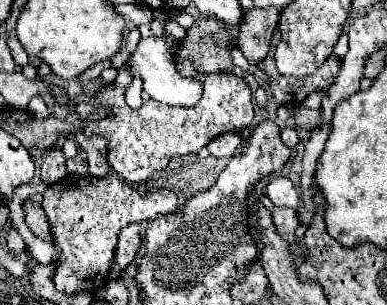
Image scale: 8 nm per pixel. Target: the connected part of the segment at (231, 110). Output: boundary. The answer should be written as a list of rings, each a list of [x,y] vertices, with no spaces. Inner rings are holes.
[[[190,60],[176,61],[176,69],[183,77],[199,77],[199,81],[203,85],[203,97],[199,99],[199,105],[195,105],[195,107],[171,107],[171,105],[163,105],[163,103],[159,103],[159,105],[157,103],[143,103],[139,109],[131,109],[125,103],[125,91],[131,85],[133,77],[125,67],[119,69],[119,75],[113,83],[95,91],[95,97],[91,97],[91,103],[75,105],[75,115],[79,117],[79,121],[83,125],[83,133],[89,139],[91,137],[103,137],[107,141],[107,161],[113,167],[113,171],[119,173],[125,181],[131,181],[131,183],[147,181],[153,171],[165,169],[173,155],[197,153],[201,147],[205,147],[217,135],[227,133],[227,131],[241,131],[241,129],[249,127],[253,121],[253,95],[251,95],[249,85],[241,77],[235,77],[229,71],[201,73],[195,69],[195,65]],[[97,107],[107,107],[111,113],[99,121],[93,121],[91,115],[95,113]]]

